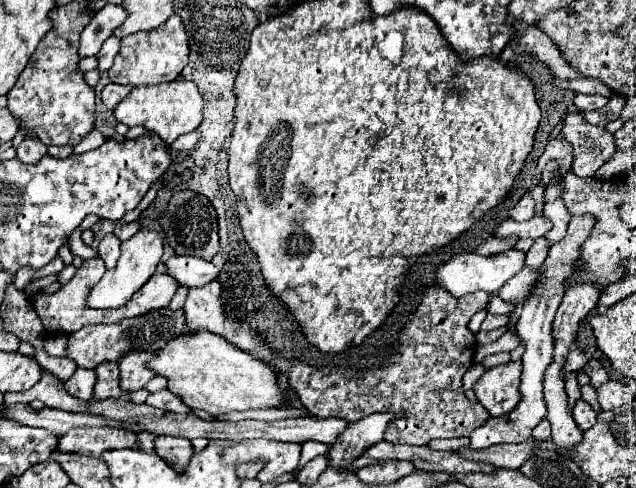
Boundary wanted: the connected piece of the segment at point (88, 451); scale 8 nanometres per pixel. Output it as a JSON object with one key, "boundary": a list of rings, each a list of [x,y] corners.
{"boundary":[[[78,426],[60,436],[58,442],[58,448],[62,452],[78,452],[86,456],[100,456],[100,452],[104,450],[134,448],[134,446],[136,434],[134,430],[126,430],[124,426],[98,426],[98,428]]]}

